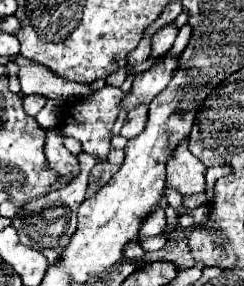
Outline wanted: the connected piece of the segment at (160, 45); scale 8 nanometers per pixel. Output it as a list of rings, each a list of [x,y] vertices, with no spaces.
[[[167,24],[165,28],[161,28],[153,38],[151,38],[151,58],[159,58],[163,56],[171,46],[173,46],[173,40],[177,36],[177,30]]]

